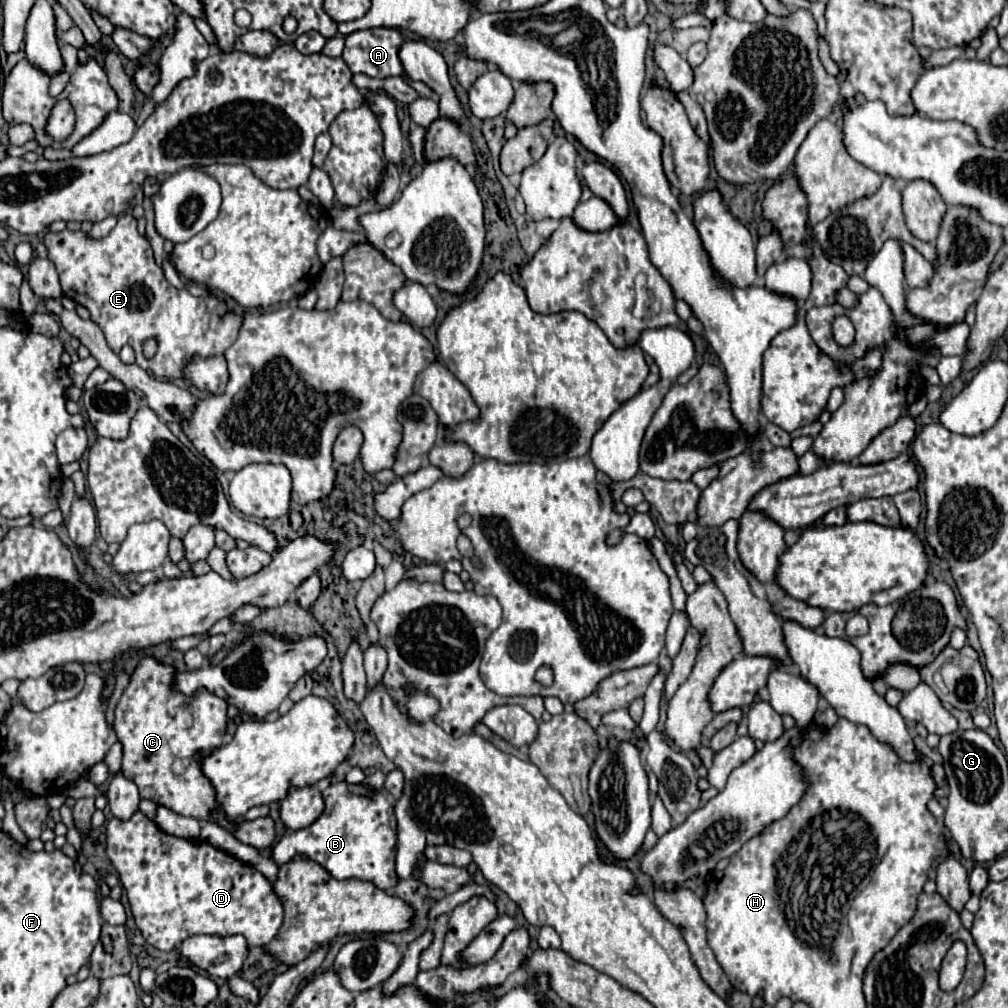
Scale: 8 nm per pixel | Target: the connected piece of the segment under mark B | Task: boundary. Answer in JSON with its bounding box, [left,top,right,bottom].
[271,782,397,890]

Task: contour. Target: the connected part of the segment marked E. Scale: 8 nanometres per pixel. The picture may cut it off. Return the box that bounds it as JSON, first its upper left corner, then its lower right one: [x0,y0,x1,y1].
[41,214,243,378]

